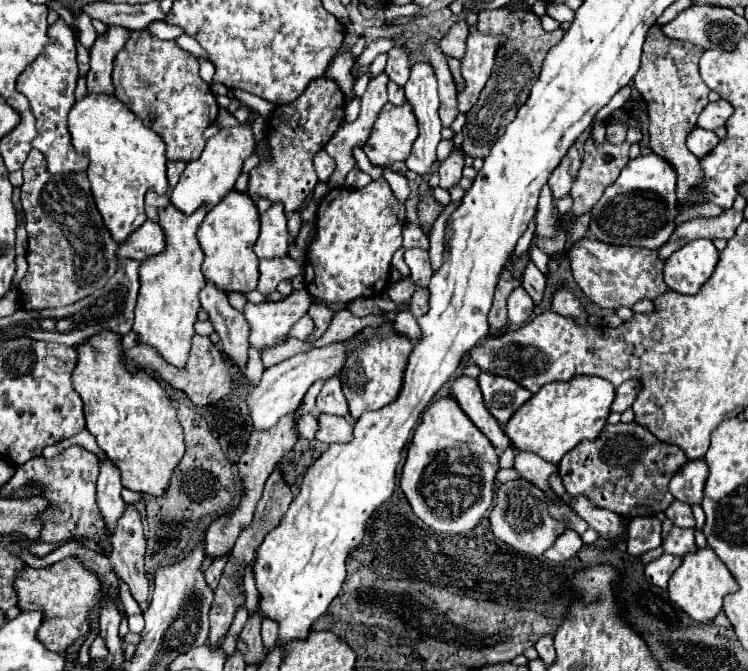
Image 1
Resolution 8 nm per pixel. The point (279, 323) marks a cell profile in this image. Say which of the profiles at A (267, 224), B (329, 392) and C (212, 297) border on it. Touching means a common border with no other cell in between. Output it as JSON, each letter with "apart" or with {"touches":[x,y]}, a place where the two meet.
{"A":"apart","B":"apart","C":{"touches":[249,326]}}

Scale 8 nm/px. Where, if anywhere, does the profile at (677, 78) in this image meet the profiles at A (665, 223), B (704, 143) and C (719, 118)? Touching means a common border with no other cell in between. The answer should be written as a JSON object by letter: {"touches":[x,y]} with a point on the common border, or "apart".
{"A":{"touches":[675,175]},"B":{"touches":[687,145]},"C":{"touches":[700,112]}}

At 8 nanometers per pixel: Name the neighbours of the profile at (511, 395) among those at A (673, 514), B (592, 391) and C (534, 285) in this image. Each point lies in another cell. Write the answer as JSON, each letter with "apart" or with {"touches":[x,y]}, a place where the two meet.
{"A":"apart","B":{"touches":[517,409]},"C":"apart"}

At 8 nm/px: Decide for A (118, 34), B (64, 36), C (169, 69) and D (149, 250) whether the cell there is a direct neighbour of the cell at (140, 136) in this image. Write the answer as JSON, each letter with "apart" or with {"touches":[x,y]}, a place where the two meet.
{"A":{"touches":[101,93]},"B":{"touches":[71,141]},"C":{"touches":[144,124]},"D":{"touches":[132,232]}}

